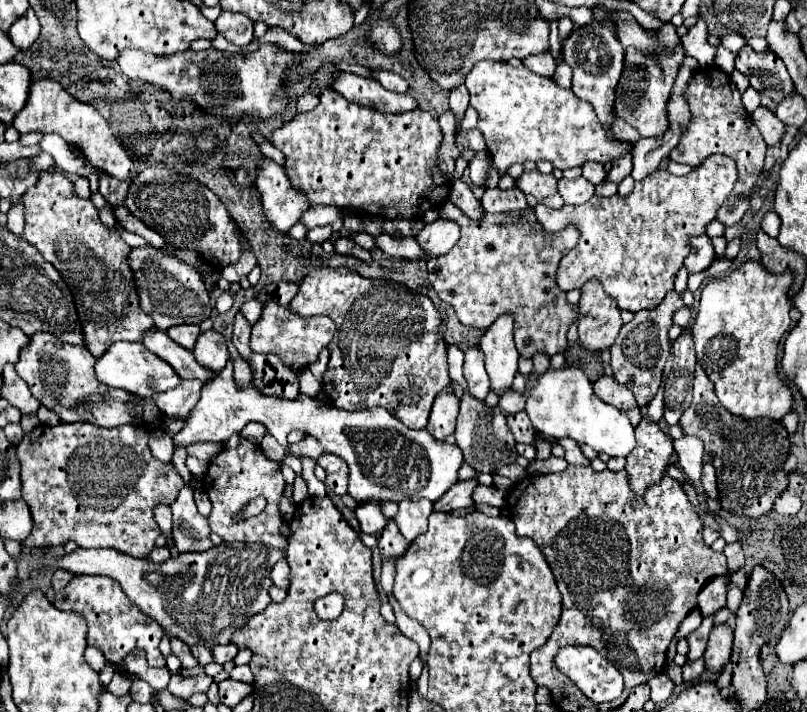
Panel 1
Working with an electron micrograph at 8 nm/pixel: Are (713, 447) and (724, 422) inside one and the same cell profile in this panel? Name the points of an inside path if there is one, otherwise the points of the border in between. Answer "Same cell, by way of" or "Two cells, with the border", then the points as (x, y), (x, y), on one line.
Same cell, by way of (716, 436)

